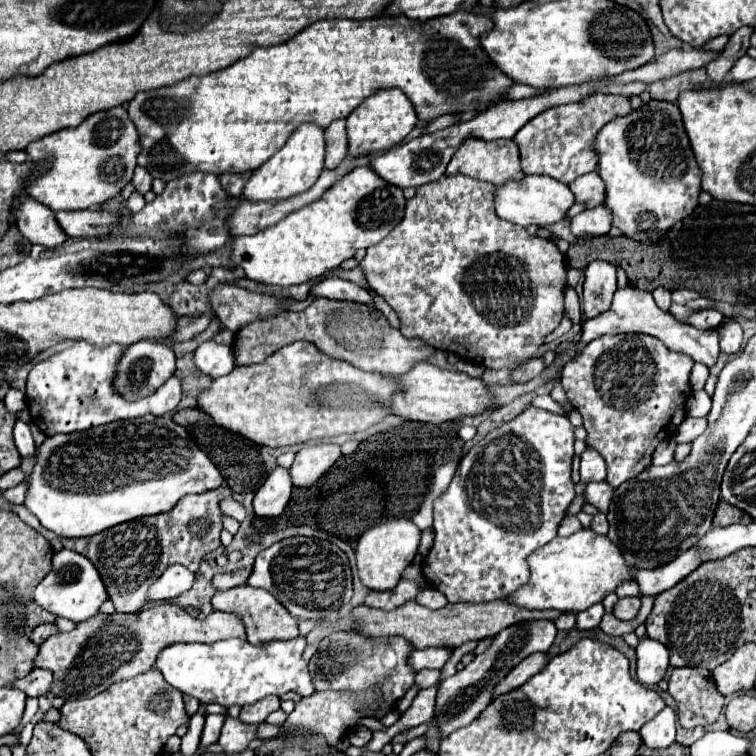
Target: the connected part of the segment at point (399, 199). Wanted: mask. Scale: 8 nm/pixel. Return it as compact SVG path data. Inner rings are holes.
M368 165L356 167L348 173L326 197L320 197L308 207L302 207L282 219L278 225L256 235L242 235L232 239L230 267L244 271L244 277L276 287L292 287L350 259L356 249L368 249L382 241L396 223L404 217L402 189L380 179Z

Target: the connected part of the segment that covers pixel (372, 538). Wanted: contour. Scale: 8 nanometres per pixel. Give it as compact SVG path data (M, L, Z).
M394 517L386 519L374 527L370 527L360 539L356 547L356 561L358 561L358 575L360 581L374 591L386 591L398 585L402 571L412 563L418 545L420 545L422 531L416 523L408 517Z

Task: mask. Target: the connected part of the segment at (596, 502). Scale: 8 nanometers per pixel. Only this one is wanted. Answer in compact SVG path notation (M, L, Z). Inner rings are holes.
M602 481L602 483L588 483L586 489L584 489L586 501L588 501L590 505L594 505L600 513L606 513L606 511L608 511L612 493L614 493L614 489L612 489L606 481Z

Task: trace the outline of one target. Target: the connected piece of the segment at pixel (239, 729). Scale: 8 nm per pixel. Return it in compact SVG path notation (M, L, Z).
M226 717L220 739L218 739L218 745L222 747L224 755L242 753L244 749L248 749L250 741L254 741L258 737L256 731L258 731L258 727L254 727L254 725L242 723L240 719Z

